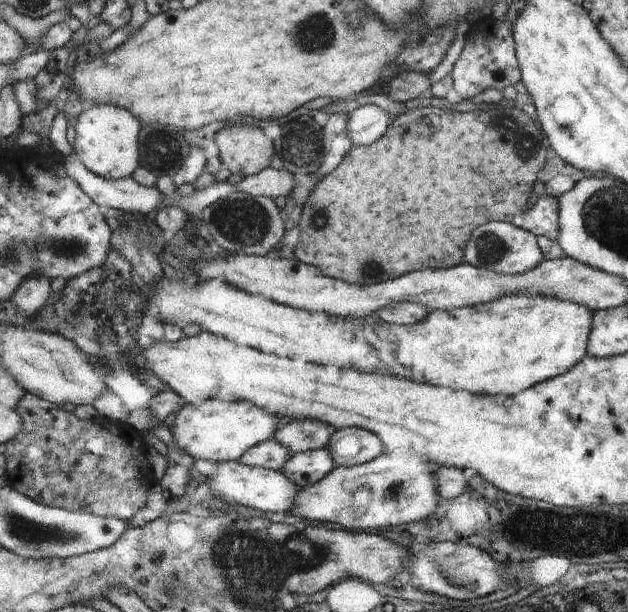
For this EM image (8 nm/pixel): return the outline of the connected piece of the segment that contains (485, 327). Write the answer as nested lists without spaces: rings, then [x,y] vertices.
[[[515,294],[473,308],[430,311],[424,320],[405,327],[405,335],[399,340],[399,355],[391,351],[391,357],[399,357],[399,366],[394,365],[398,378],[465,390],[472,394],[503,393],[513,397],[527,388],[569,372],[586,356],[592,327],[593,312],[587,306],[549,296]]]

